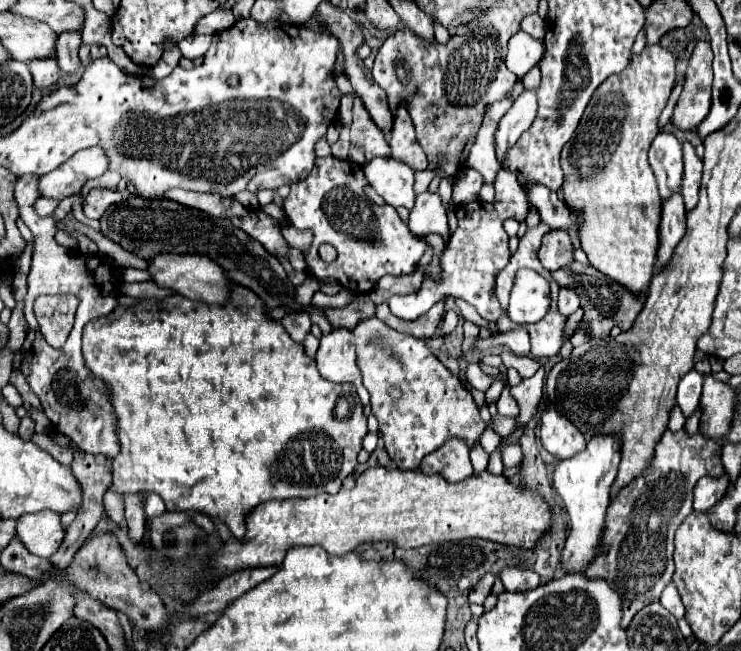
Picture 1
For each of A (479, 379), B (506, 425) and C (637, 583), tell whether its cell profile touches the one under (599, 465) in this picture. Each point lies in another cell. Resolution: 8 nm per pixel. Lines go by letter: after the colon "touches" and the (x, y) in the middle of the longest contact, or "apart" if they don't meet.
A: apart
B: apart
C: touches (599, 536)

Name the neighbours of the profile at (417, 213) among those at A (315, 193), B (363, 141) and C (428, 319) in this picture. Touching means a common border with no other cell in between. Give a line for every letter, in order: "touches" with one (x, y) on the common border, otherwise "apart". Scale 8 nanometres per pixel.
A: touches (411, 234)
B: apart
C: apart

